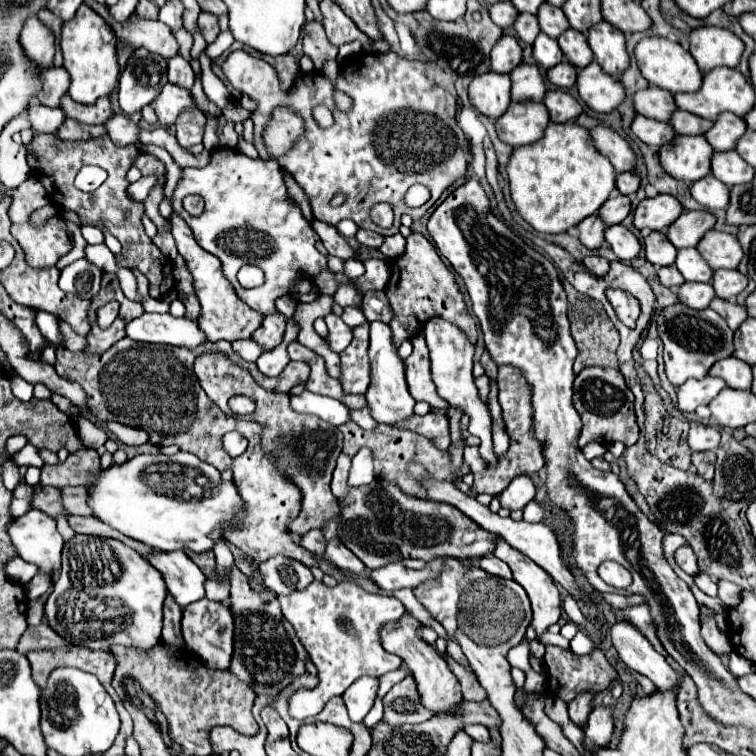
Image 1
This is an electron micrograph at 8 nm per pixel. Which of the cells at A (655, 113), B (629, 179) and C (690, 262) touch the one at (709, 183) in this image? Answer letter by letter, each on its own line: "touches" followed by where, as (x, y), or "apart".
A: apart
B: apart
C: apart

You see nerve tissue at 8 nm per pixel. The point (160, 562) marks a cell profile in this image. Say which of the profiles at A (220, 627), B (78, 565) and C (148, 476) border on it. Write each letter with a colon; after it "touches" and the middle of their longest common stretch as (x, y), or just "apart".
A: touches (193, 601)
B: touches (159, 571)
C: touches (167, 551)

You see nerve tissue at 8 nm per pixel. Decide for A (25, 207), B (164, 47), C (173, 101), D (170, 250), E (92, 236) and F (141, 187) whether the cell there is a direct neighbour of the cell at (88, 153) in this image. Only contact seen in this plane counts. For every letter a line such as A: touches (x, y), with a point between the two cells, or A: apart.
A: touches (44, 188)
B: apart
C: apart
D: touches (161, 251)
E: touches (92, 225)
F: touches (130, 197)

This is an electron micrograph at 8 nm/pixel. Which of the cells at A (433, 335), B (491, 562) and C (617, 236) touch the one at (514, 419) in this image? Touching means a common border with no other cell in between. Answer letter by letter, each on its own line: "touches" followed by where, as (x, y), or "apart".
A: touches (484, 461)
B: apart
C: apart

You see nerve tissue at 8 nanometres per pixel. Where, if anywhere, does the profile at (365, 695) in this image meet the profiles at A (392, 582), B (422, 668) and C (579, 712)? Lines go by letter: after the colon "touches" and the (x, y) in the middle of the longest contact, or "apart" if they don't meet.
A: apart
B: apart
C: apart

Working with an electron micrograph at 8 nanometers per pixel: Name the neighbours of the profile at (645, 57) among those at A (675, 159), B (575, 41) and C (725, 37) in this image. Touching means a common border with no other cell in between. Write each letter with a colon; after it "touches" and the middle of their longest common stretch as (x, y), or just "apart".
A: apart
B: apart
C: touches (695, 61)

